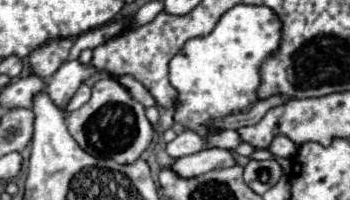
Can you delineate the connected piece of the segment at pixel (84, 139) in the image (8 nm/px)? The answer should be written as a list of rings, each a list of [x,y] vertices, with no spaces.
[[[106,77],[92,85],[92,97],[80,109],[68,113],[68,131],[76,143],[90,155],[100,159],[114,159],[116,163],[134,163],[142,157],[144,149],[154,137],[154,129],[144,115],[144,105],[134,101],[134,97],[114,79]]]

